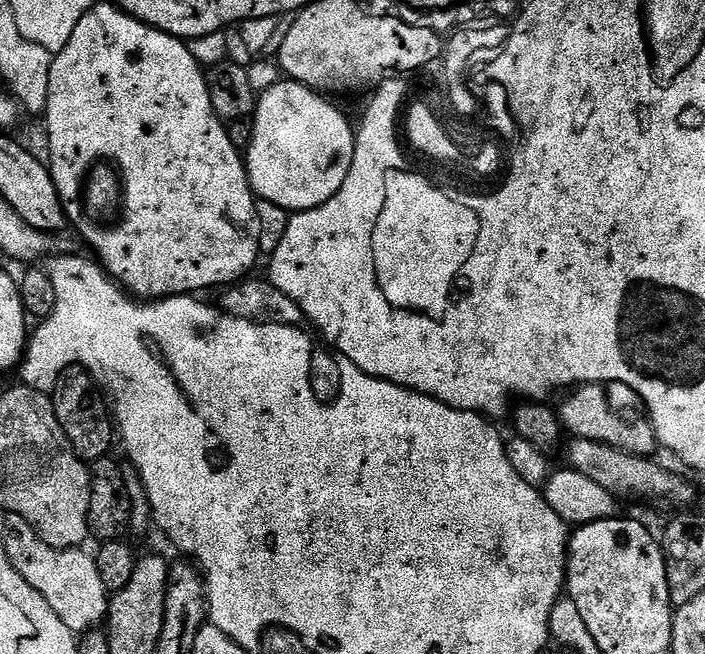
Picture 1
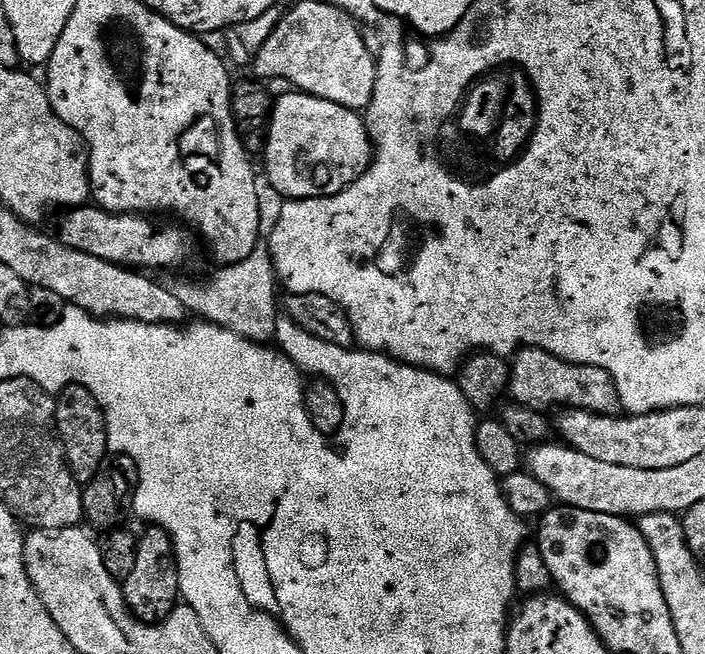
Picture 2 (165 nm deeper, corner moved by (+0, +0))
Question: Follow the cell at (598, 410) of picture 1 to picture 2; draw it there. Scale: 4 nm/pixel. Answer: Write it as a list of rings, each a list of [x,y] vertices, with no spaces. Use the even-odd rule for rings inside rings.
[[[522,348],[510,364],[512,379],[510,396],[515,403],[543,409],[544,404],[564,404],[568,408],[584,408],[611,416],[621,411],[618,386],[606,370],[589,364],[572,364],[542,348]]]

